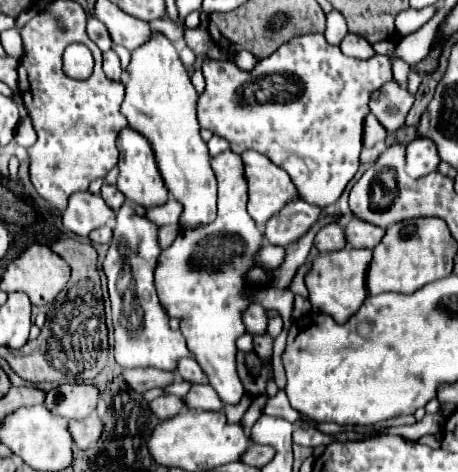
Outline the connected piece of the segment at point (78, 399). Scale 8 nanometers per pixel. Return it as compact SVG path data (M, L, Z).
M64 384L48 392L46 408L64 418L86 418L96 410L98 388L92 384Z

